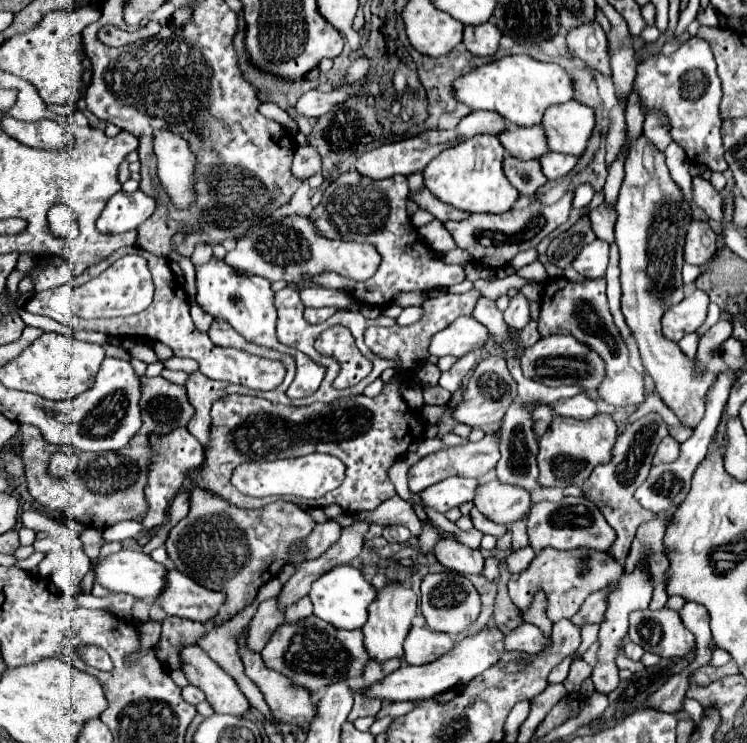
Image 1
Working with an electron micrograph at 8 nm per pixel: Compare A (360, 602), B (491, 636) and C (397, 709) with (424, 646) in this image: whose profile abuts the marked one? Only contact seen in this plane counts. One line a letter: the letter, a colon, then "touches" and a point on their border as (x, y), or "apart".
A: apart
B: touches (430, 661)
C: apart

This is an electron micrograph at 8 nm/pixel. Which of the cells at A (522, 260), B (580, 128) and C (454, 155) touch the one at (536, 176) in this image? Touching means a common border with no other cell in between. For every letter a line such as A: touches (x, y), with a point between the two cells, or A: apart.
A: apart
B: apart
C: touches (507, 177)

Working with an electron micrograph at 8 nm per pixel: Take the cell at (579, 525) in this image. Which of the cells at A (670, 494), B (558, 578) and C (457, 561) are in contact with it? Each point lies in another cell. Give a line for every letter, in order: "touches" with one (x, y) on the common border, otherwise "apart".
A: apart
B: touches (572, 548)
C: apart

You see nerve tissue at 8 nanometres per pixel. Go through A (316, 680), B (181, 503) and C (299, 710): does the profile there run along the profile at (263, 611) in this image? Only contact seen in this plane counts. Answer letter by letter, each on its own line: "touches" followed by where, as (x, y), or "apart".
A: touches (270, 637)
B: apart
C: touches (247, 647)

